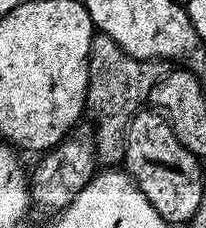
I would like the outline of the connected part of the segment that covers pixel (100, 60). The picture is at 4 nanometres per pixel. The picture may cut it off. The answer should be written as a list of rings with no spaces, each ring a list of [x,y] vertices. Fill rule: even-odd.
[[[93,34],[88,58],[87,110],[94,124],[96,153],[104,165],[116,165],[124,158],[130,121],[149,102],[152,90],[170,70],[167,62],[158,59],[135,59],[126,54],[114,40]]]

